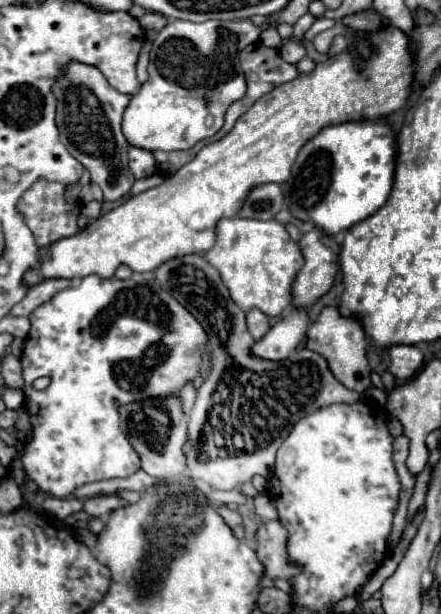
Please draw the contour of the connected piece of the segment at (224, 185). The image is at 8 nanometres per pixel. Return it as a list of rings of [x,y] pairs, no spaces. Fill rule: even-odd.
[[[385,26],[369,36],[377,52],[367,60],[365,70],[355,70],[353,66],[353,54],[349,50],[337,54],[337,58],[331,58],[327,62],[317,64],[317,68],[309,74],[299,74],[299,78],[277,86],[269,94],[261,96],[233,126],[233,130],[217,140],[215,144],[207,144],[197,152],[197,156],[185,164],[177,174],[165,178],[161,186],[149,188],[147,192],[141,192],[137,196],[127,198],[117,208],[109,210],[107,214],[95,218],[89,222],[83,230],[69,238],[61,238],[53,242],[45,254],[39,258],[39,266],[25,272],[21,284],[31,288],[37,286],[43,280],[49,278],[69,278],[77,280],[89,274],[97,274],[99,278],[111,278],[115,270],[121,264],[127,264],[133,272],[151,272],[163,262],[185,256],[185,254],[203,254],[215,244],[215,224],[217,220],[233,218],[237,216],[243,200],[249,196],[249,192],[263,184],[263,182],[275,182],[283,184],[289,174],[291,166],[309,138],[317,136],[325,126],[341,124],[341,122],[357,122],[357,120],[379,120],[389,116],[395,110],[401,110],[409,96],[411,96],[411,80],[413,80],[413,68],[411,68],[411,50],[409,50],[409,38],[393,28]]]

